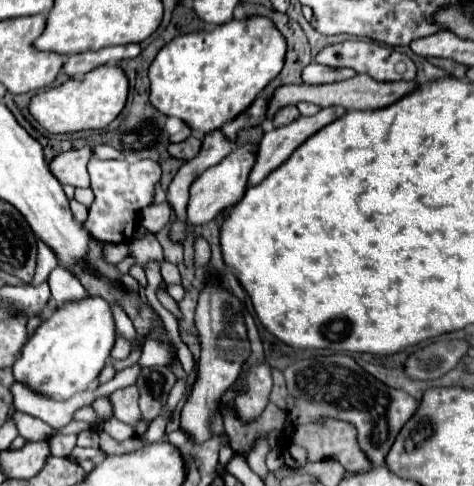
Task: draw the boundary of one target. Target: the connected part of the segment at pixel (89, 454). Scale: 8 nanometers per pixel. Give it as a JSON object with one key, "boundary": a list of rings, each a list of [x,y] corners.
{"boundary":[[[74,448],[72,450],[72,454],[70,454],[76,462],[82,462],[82,460],[94,460],[94,458],[98,458],[98,460],[102,460],[104,456],[106,456],[106,452],[102,450],[102,448]]]}

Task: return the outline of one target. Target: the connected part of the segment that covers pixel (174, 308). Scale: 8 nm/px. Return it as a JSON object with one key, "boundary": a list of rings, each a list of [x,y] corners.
{"boundary":[[[158,290],[158,294],[156,294],[156,296],[158,296],[158,300],[162,302],[162,306],[164,306],[164,308],[168,308],[168,310],[170,310],[174,316],[180,316],[178,304],[174,302],[174,298],[172,298],[168,292],[162,292],[162,290]]]}

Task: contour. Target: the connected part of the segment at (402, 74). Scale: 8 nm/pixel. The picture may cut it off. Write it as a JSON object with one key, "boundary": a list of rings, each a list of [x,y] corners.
{"boundary":[[[346,40],[340,44],[326,46],[314,62],[330,66],[330,68],[354,68],[358,74],[368,74],[378,82],[394,82],[394,80],[414,80],[416,78],[416,66],[412,66],[412,60],[406,54],[400,54],[396,50],[388,50],[386,46],[376,46],[370,42],[360,40]]]}

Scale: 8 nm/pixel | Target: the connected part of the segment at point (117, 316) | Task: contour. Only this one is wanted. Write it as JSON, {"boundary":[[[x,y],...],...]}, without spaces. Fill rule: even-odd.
{"boundary":[[[117,304],[112,306],[111,309],[117,332],[125,338],[128,338],[129,340],[132,340],[134,343],[136,343],[136,330],[130,318],[128,318],[124,310],[122,310],[122,308],[120,308],[120,306]]]}

